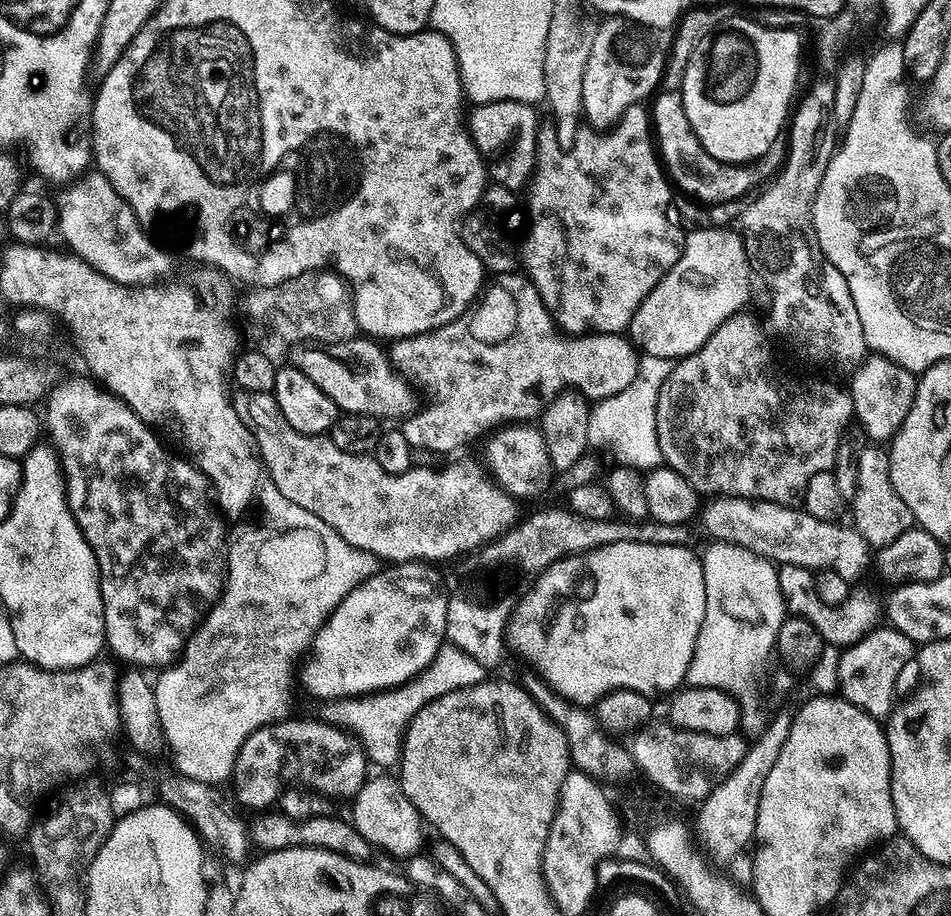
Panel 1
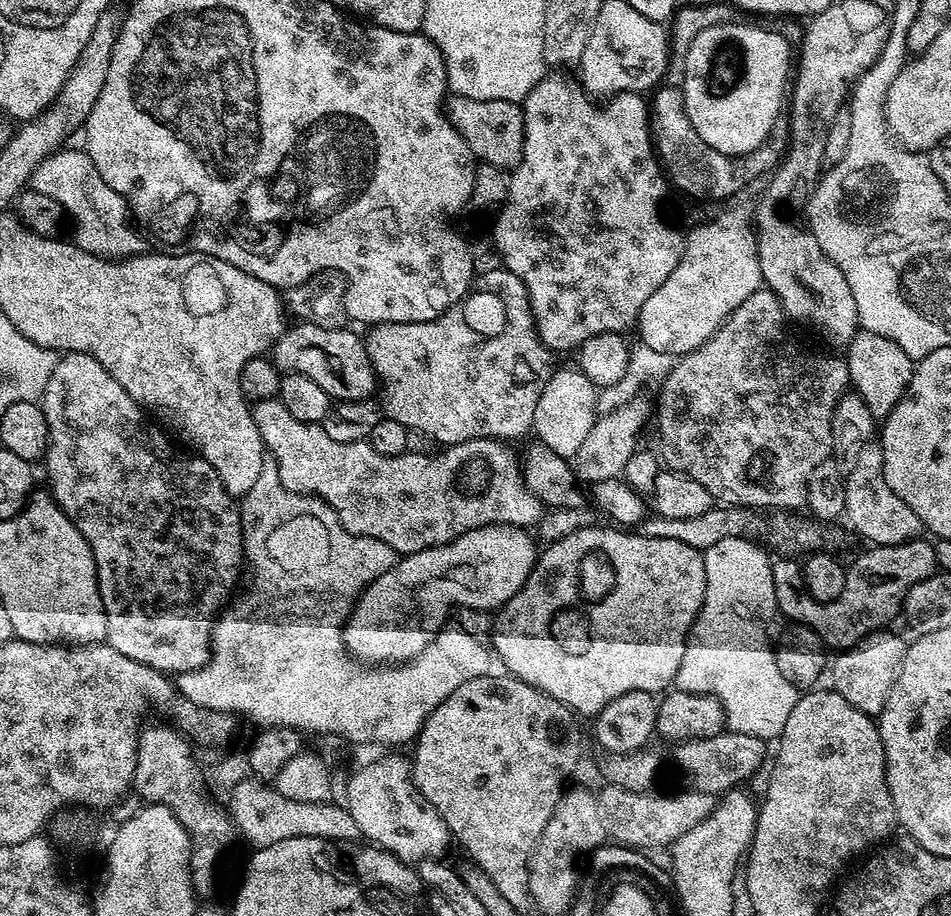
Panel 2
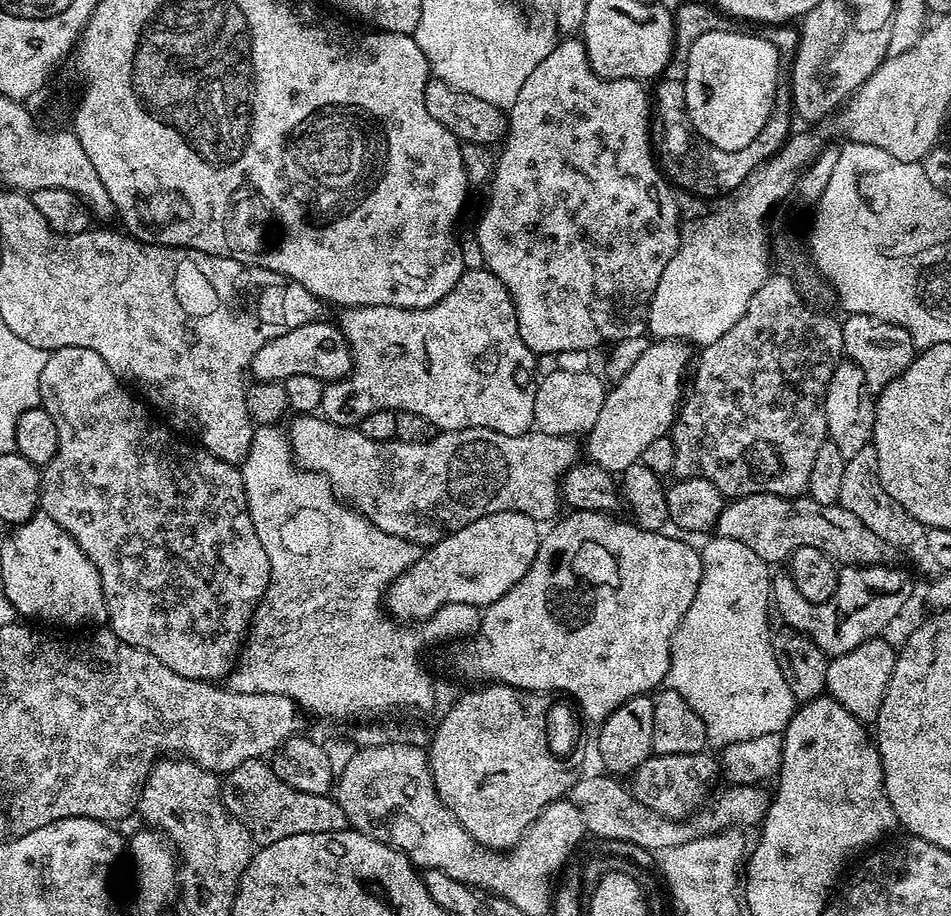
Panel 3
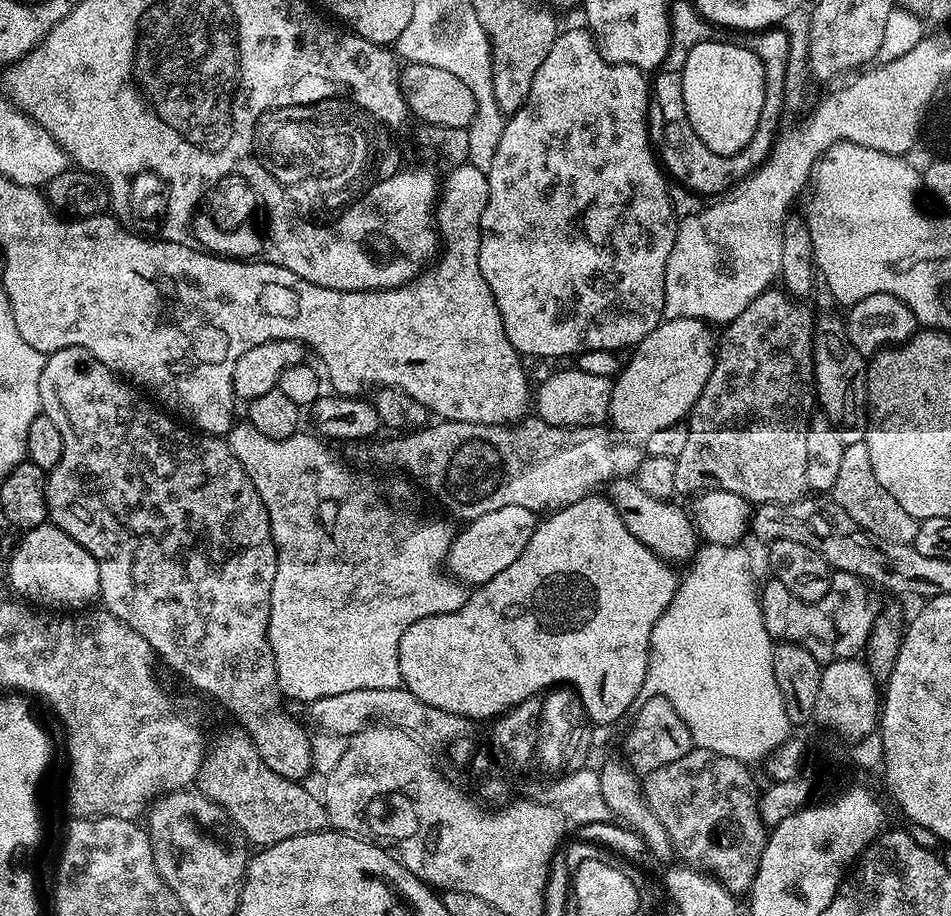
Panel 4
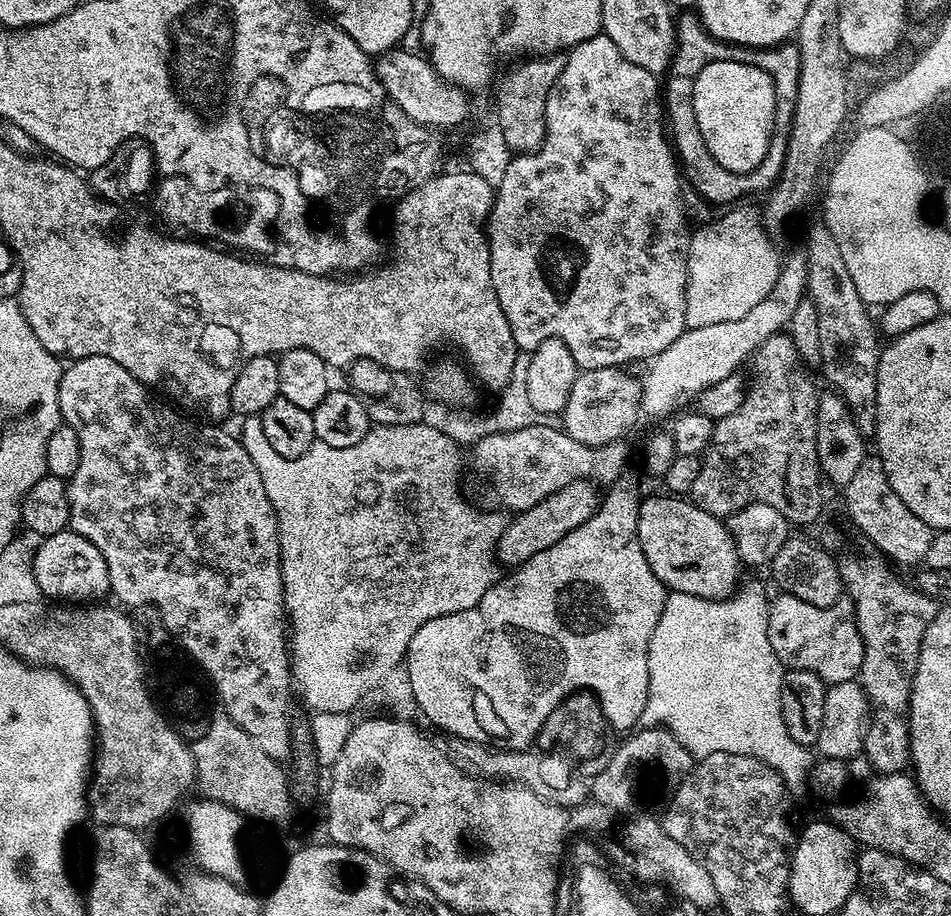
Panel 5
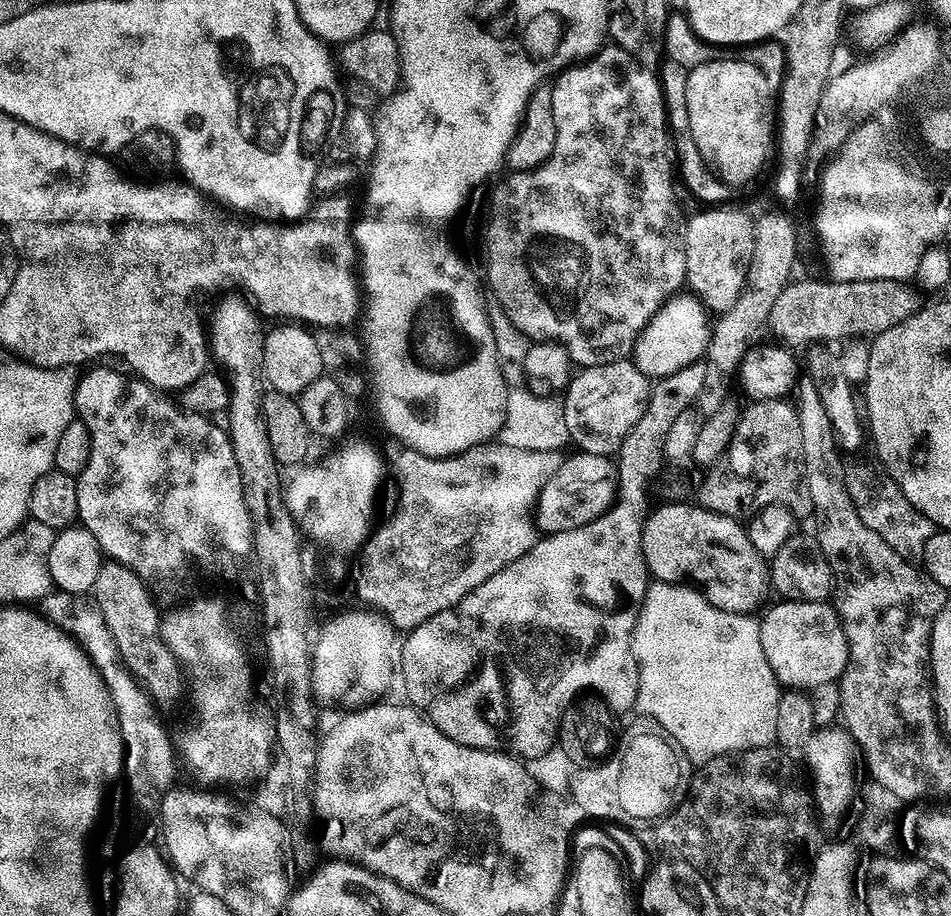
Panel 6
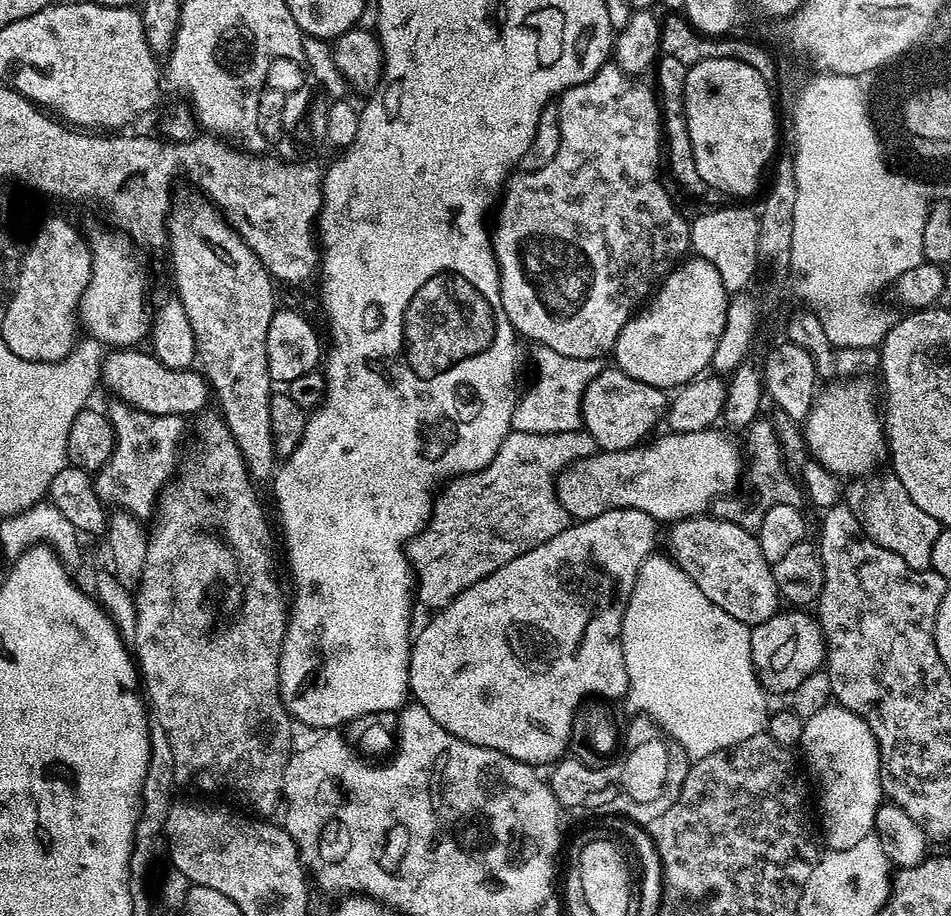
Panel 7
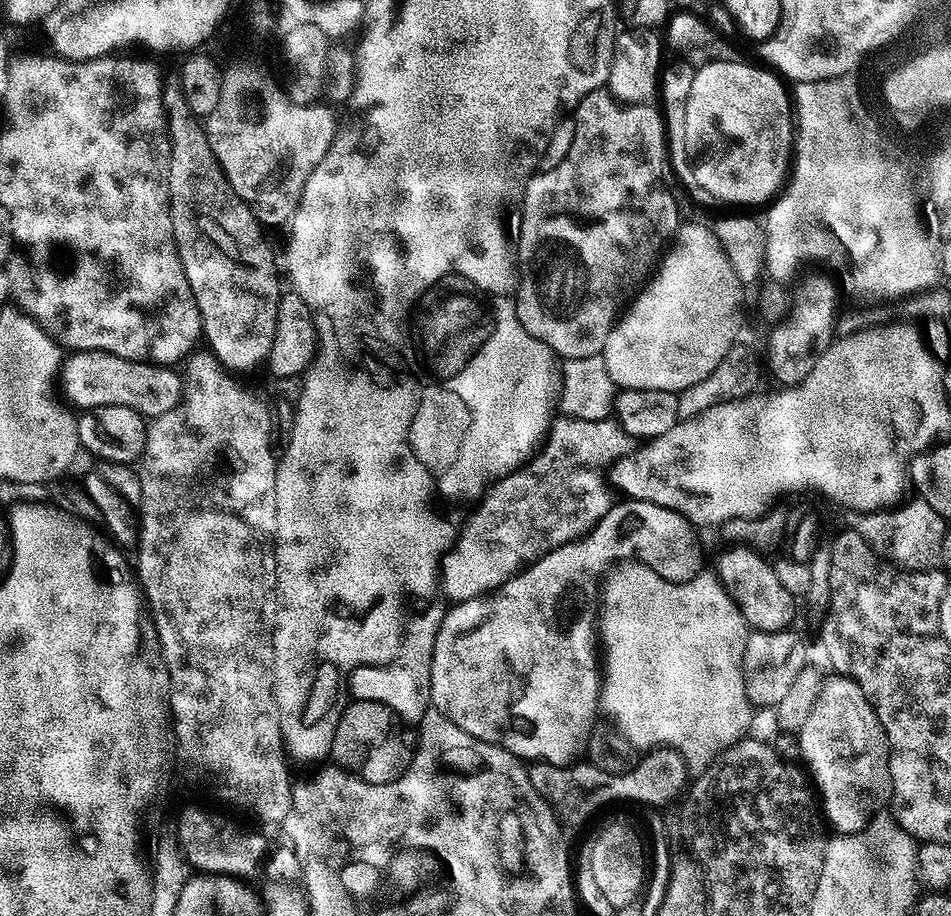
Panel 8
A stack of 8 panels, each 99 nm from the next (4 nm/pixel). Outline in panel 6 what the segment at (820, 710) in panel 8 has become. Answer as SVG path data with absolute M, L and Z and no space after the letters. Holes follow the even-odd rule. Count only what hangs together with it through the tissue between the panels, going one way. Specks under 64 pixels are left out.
M824 726L812 733L806 747L802 750L812 776L810 786L819 823L821 820L828 831L834 832L839 828L856 790L854 778L855 741L847 729L838 726Z

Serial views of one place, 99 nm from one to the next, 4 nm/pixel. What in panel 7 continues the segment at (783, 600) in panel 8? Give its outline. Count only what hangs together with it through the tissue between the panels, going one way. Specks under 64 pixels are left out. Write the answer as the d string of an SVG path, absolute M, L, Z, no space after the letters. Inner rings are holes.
M711 514L687 516L669 528L672 528L668 532L671 559L696 583L698 590L714 602L714 606L749 626L766 622L776 615L782 597L774 582L769 557L762 554L760 541L753 533Z

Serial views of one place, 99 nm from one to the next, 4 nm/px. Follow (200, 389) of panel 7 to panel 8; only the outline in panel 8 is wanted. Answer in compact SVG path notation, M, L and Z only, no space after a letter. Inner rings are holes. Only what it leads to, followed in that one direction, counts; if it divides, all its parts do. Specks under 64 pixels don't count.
M72 352L69 357L61 363L58 388L64 391L63 399L73 409L130 406L139 416L155 418L169 412L180 401L182 376L175 367L127 360L105 352Z

